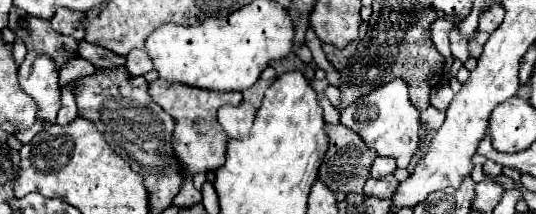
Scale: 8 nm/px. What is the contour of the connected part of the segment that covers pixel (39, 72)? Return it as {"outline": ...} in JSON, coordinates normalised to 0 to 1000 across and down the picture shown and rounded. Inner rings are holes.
{"outline":[[[52,248],[34,322],[34,388],[67,472],[67,547],[82,565],[86,603],[101,584],[112,509],[104,304],[97,304],[97,285],[90,285],[86,266],[67,266],[67,248]]]}

